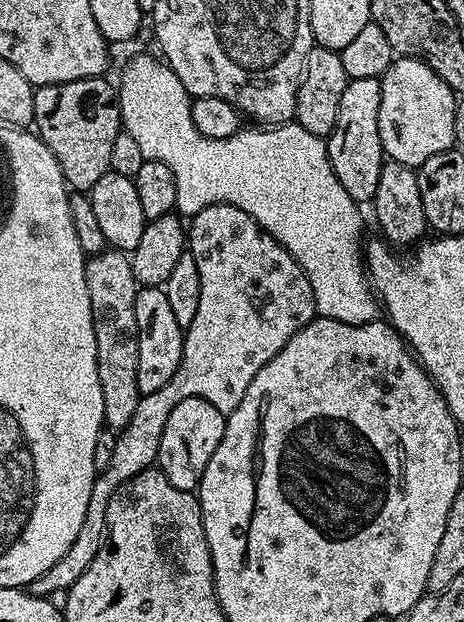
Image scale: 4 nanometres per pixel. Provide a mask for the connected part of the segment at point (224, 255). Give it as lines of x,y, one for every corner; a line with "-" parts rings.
223,202
213,206
205,206
200,213
193,215
188,222
188,253
196,260
196,272
200,272
200,308
196,308
196,320
185,327
182,340
182,359
178,370
164,384
164,388
156,388
156,392
148,392
142,396
136,406
136,413
123,430
117,431
116,448
112,448
112,460
108,468
104,468
94,479
92,496
88,496
88,512
84,512
84,524
80,528
80,536
72,540
72,548
44,572
44,576
36,576
28,587
30,593
49,598
52,592
70,590
84,572
88,572
88,564
96,560
100,548
106,543
106,525
108,524
108,500
117,492
122,483
132,480
140,472
151,469
158,461
160,452
160,436
164,436
164,424
171,414
172,408
185,398
203,398
222,414
231,414
244,400
244,392
248,392
248,384
296,336
301,326
306,326
316,316
312,284
308,284
308,276
304,276
304,268
296,264
296,260
273,236
260,228
260,224
248,212

